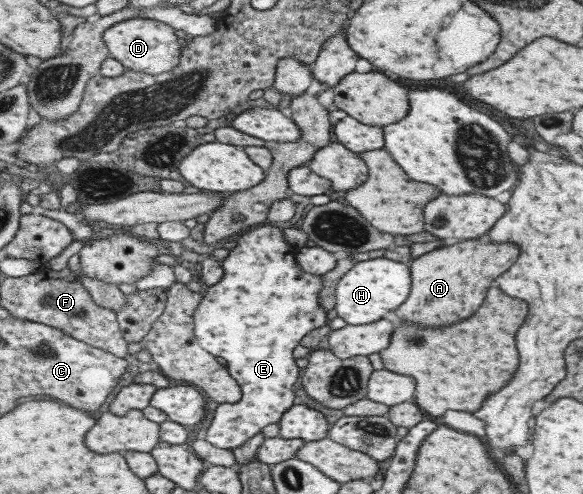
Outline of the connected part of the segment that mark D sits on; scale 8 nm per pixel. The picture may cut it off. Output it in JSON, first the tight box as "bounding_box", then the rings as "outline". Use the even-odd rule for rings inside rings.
{"bounding_box":[99,17,182,77],"outline":[[[134,17],[119,21],[102,32],[101,41],[109,53],[109,57],[102,60],[99,68],[99,75],[102,77],[117,77],[124,70],[158,75],[173,69],[180,61],[182,42],[169,25],[153,19]]]}

